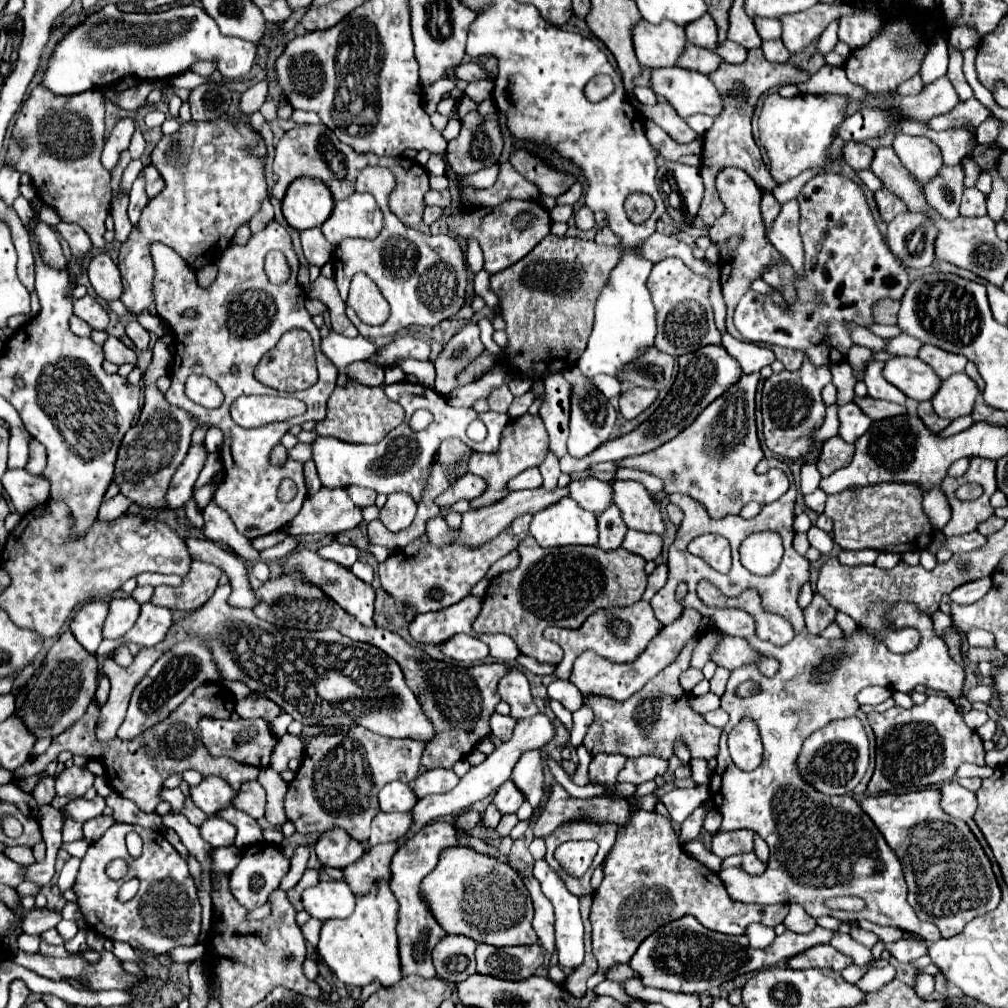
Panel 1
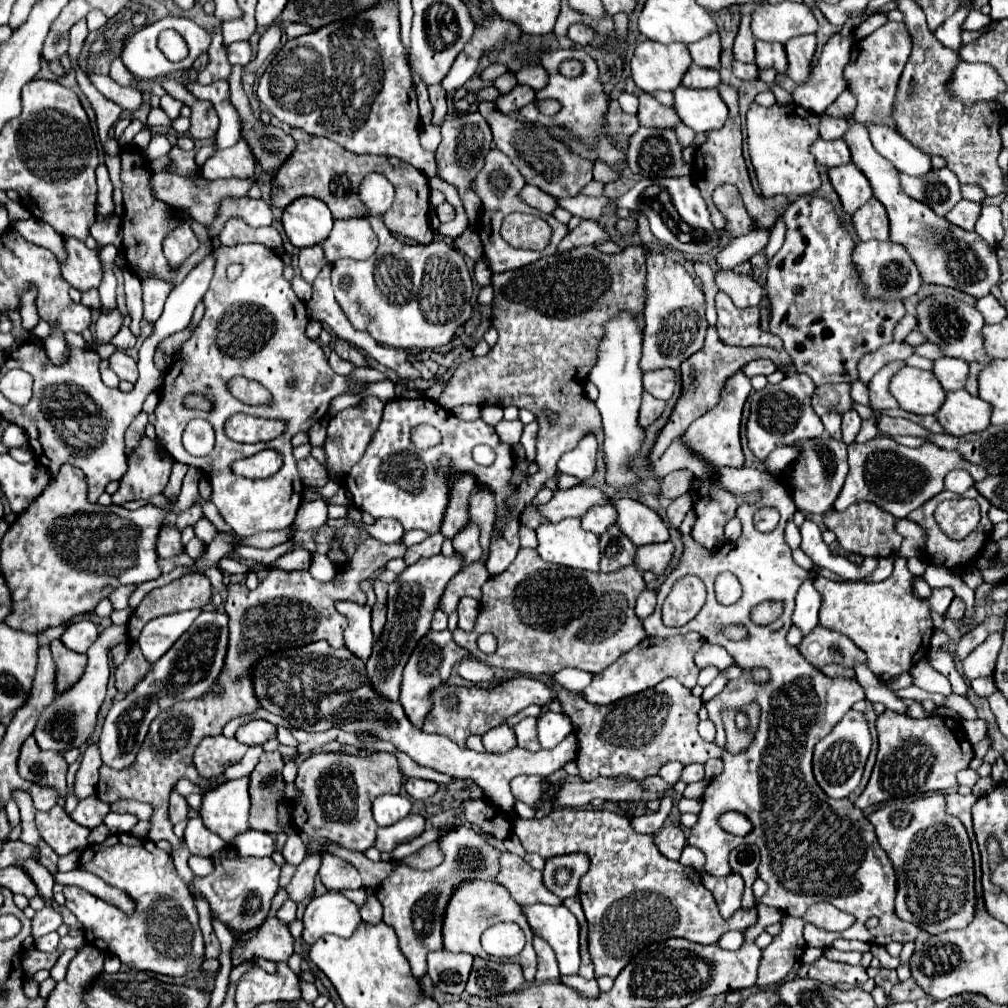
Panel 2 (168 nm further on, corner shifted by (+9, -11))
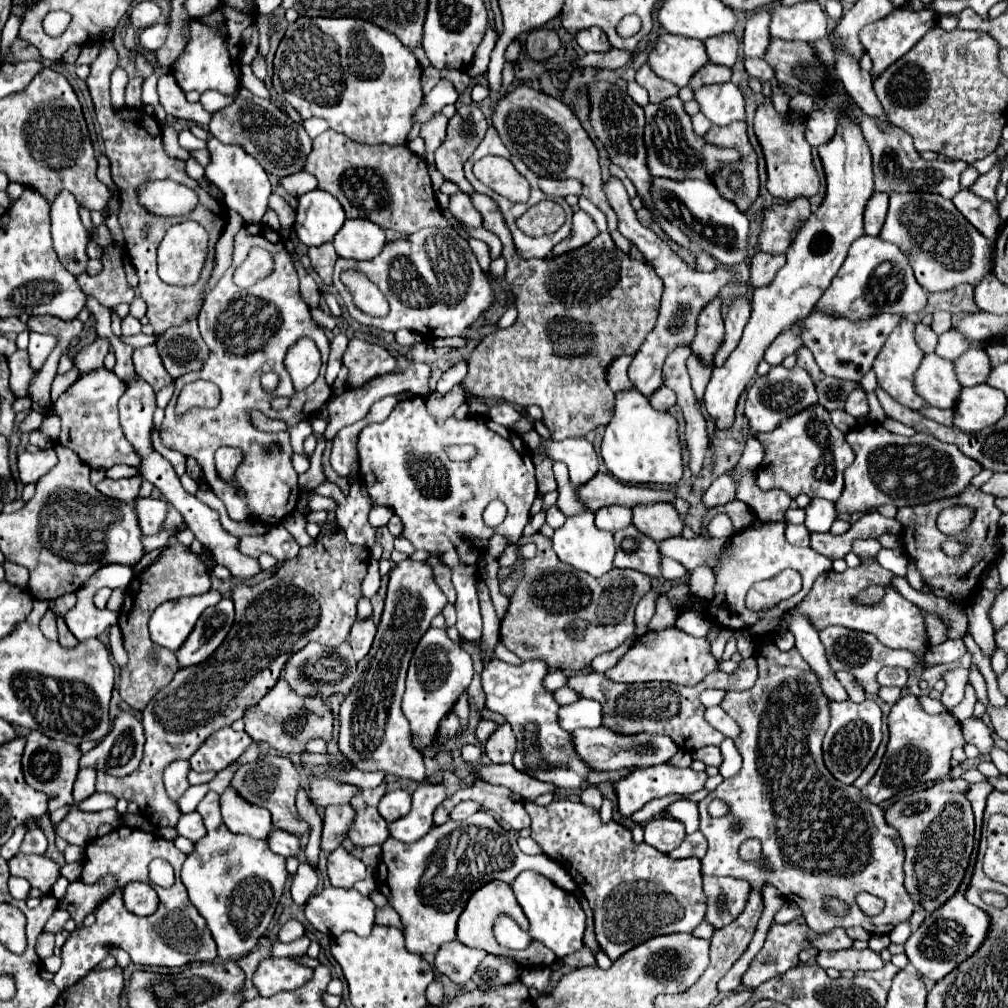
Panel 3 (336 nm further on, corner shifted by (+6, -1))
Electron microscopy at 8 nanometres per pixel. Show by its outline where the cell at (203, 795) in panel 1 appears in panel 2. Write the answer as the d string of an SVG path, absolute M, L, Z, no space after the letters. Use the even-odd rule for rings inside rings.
M248 776L238 780L226 780L216 790L204 794L200 818L204 826L218 834L230 844L238 832L248 832L250 796L248 796Z

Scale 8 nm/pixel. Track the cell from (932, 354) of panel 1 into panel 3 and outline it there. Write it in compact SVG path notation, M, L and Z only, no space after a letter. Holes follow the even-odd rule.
M969 348L953 364L955 364L955 374L961 386L983 384L991 372L989 356L983 348Z

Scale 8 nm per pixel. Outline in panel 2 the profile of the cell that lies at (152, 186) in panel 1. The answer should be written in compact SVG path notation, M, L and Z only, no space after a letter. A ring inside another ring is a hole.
M160 172L160 174L154 174L152 176L152 188L154 188L154 194L170 204L170 206L178 206L182 210L188 210L190 216L200 222L200 224L206 224L210 226L216 216L218 216L218 208L220 208L220 202L224 198L244 198L248 196L248 190L256 184L254 178L224 178L224 180L214 180L214 182L208 182L208 180L202 180L202 178L186 178L186 176L178 176L174 172Z

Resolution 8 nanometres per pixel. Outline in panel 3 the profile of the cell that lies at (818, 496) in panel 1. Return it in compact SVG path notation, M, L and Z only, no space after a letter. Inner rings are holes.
M813 406L797 418L787 418L769 434L761 434L765 444L765 462L757 468L757 484L761 490L781 488L789 496L807 494L809 498L825 498L835 502L843 492L843 472L853 462L855 454L845 440L845 434L837 430L823 406Z

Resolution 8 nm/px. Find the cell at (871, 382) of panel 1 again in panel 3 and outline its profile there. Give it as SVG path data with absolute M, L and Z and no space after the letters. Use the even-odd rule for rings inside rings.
M903 320L897 330L893 330L893 334L887 338L885 346L881 348L881 354L875 358L873 362L873 370L877 374L877 384L887 392L891 394L897 402L901 402L903 406L907 408L913 408L913 410L919 410L921 406L927 406L923 398L919 398L913 390L913 374L917 370L917 366L921 364L921 358L923 358L923 352L917 348L917 344L913 342L913 322L907 322Z

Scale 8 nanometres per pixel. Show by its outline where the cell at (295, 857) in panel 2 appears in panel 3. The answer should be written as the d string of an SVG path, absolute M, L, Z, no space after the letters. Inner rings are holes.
M301 862L297 874L293 876L293 884L291 884L293 902L297 906L303 906L307 902L307 898L317 890L317 882L319 882L317 872L307 862Z

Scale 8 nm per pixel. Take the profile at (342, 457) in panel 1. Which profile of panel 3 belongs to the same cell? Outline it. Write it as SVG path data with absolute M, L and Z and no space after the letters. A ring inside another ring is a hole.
M411 396L401 400L385 422L367 424L361 430L359 466L361 482L373 506L389 506L405 526L403 536L417 550L443 556L443 562L453 572L453 586L457 590L455 626L463 638L479 638L481 614L475 590L479 550L473 546L473 538L489 538L495 532L521 534L529 522L529 508L537 496L537 480L525 444L517 450L511 430L479 414L465 420L449 416L445 426L439 426L429 414L425 400ZM447 444L473 444L477 454L467 462L453 462L443 452ZM491 500L501 500L507 506L507 516L497 528L489 528L481 516Z

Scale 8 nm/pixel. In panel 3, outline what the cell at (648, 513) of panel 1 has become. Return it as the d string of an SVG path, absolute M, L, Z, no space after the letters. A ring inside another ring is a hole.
M669 502L637 504L631 510L633 510L633 526L645 536L653 538L655 542L677 536L683 530L681 516Z

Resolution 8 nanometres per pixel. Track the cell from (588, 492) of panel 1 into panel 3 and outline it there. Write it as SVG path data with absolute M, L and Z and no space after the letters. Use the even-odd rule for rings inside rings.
M625 506L601 508L601 510L595 512L595 524L597 524L601 530L615 532L617 528L631 524L631 510L625 508Z

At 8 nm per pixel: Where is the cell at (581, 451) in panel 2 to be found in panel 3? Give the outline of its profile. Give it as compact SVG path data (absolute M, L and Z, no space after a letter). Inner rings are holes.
M535 430L525 432L521 438L531 452L537 452L539 448L543 448L551 460L565 462L569 468L569 478L575 486L585 484L587 480L591 480L597 474L599 460L597 460L593 444L589 440L551 442L549 438L539 436Z

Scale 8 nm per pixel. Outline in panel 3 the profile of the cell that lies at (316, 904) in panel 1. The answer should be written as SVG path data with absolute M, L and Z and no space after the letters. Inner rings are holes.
M329 886L329 888L323 888L319 894L315 894L307 900L305 918L309 920L309 924L317 932L323 932L323 934L329 934L329 936L337 936L345 930L351 930L359 936L369 936L371 926L375 924L375 904L367 896L359 894L353 888L345 890L345 888Z

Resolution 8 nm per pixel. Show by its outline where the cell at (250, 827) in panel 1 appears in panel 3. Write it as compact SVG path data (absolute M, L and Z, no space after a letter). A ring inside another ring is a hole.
M271 830L267 836L267 844L275 854L281 856L297 856L299 852L299 838L285 832L285 830Z

